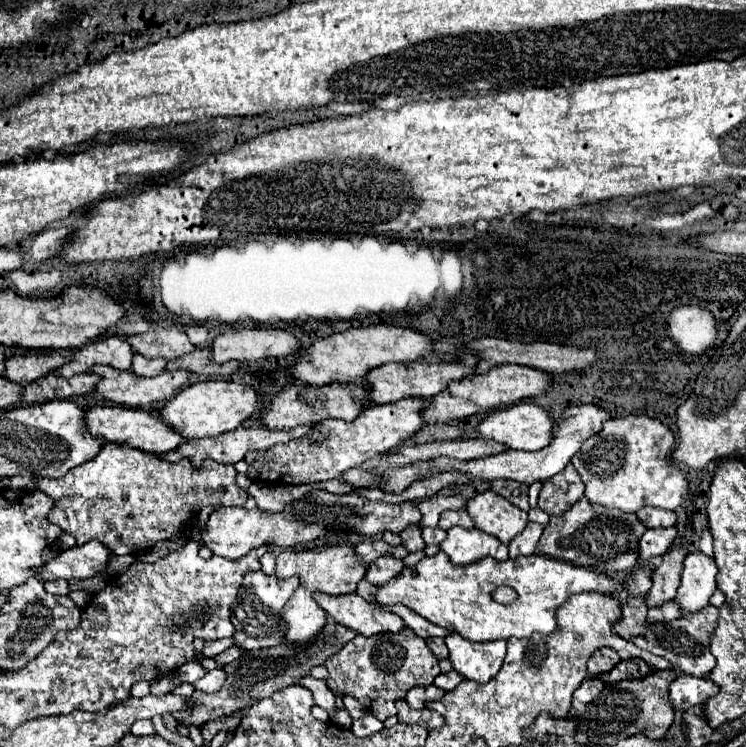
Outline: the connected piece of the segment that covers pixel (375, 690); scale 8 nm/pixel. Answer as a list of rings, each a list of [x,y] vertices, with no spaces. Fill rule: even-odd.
[[[403,628],[397,634],[389,632],[369,638],[357,634],[337,654],[327,658],[325,666],[329,670],[329,688],[333,692],[337,688],[347,696],[357,698],[381,722],[395,714],[395,700],[405,698],[405,694],[415,686],[433,684],[435,676],[441,672],[439,662],[427,648],[425,640],[409,628]]]

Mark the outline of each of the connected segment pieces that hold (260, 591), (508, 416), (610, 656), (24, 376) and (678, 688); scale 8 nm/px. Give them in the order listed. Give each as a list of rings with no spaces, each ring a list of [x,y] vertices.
[[[261,570],[249,572],[243,578],[243,584],[241,584],[239,594],[235,598],[235,604],[233,604],[233,608],[237,604],[243,604],[243,622],[239,618],[231,616],[231,622],[237,630],[233,636],[235,646],[239,646],[241,650],[259,650],[259,648],[269,648],[269,646],[281,644],[281,640],[285,636],[285,622],[281,616],[281,608],[291,598],[291,594],[297,586],[299,586],[297,576],[293,576],[289,580],[279,580],[277,576],[267,576]]]
[[[521,402],[521,404],[515,404],[515,406],[509,406],[505,410],[497,410],[493,414],[489,414],[479,426],[479,434],[487,440],[495,440],[495,442],[501,442],[505,444],[507,448],[513,448],[513,450],[539,450],[547,444],[551,444],[551,438],[553,438],[553,426],[555,426],[555,420],[553,416],[537,406],[537,404],[527,404],[527,402]]]
[[[599,648],[587,662],[587,670],[589,670],[589,676],[599,676],[599,674],[605,674],[609,670],[613,670],[617,664],[621,662],[619,654],[613,650],[613,648]]]
[[[25,354],[25,356],[11,356],[7,358],[7,370],[5,370],[5,378],[19,382],[19,384],[29,384],[35,378],[47,376],[49,372],[57,372],[61,366],[65,364],[65,358],[61,354]]]
[[[681,674],[669,686],[671,704],[673,704],[673,708],[681,708],[681,710],[687,710],[697,704],[705,704],[717,692],[719,692],[719,688],[707,676],[697,678],[697,676]]]

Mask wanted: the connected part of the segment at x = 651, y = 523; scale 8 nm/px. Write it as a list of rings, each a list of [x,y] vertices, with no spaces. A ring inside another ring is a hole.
[[[645,506],[643,510],[639,510],[637,518],[647,528],[669,528],[669,526],[675,526],[675,520],[677,520],[675,512],[663,510],[663,508],[653,508],[653,506]]]

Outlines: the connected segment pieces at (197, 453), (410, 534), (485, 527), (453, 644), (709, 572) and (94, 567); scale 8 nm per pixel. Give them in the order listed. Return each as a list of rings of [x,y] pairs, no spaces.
[[[239,426],[237,430],[231,430],[231,432],[223,432],[215,438],[199,438],[195,442],[185,442],[181,444],[181,454],[185,458],[189,458],[195,466],[205,460],[205,458],[213,458],[215,462],[223,462],[223,464],[235,464],[239,460],[245,458],[245,454],[249,450],[267,450],[279,442],[289,442],[291,438],[301,438],[301,436],[309,436],[311,440],[321,440],[321,430],[319,426],[299,426],[299,428],[293,428],[289,432],[279,432],[279,430],[269,430],[269,428],[245,428],[245,426]]]
[[[417,524],[415,526],[407,526],[401,532],[401,540],[403,540],[403,546],[407,548],[407,552],[417,552],[417,550],[425,548],[425,542],[421,538],[421,528]]]
[[[493,490],[477,494],[467,502],[467,512],[475,528],[509,544],[527,526],[527,512],[501,498]]]
[[[451,632],[445,638],[449,648],[449,660],[453,670],[459,672],[465,680],[473,680],[477,684],[487,684],[499,670],[505,658],[505,642],[471,642]]]
[[[693,552],[685,558],[681,584],[677,596],[673,598],[683,610],[683,614],[703,610],[709,604],[709,598],[717,588],[715,576],[717,576],[717,566],[713,558],[701,552]]]
[[[89,540],[83,546],[63,550],[55,560],[47,562],[39,570],[39,576],[43,576],[43,580],[93,578],[107,568],[109,558],[111,552],[107,546],[103,546],[99,540]]]

